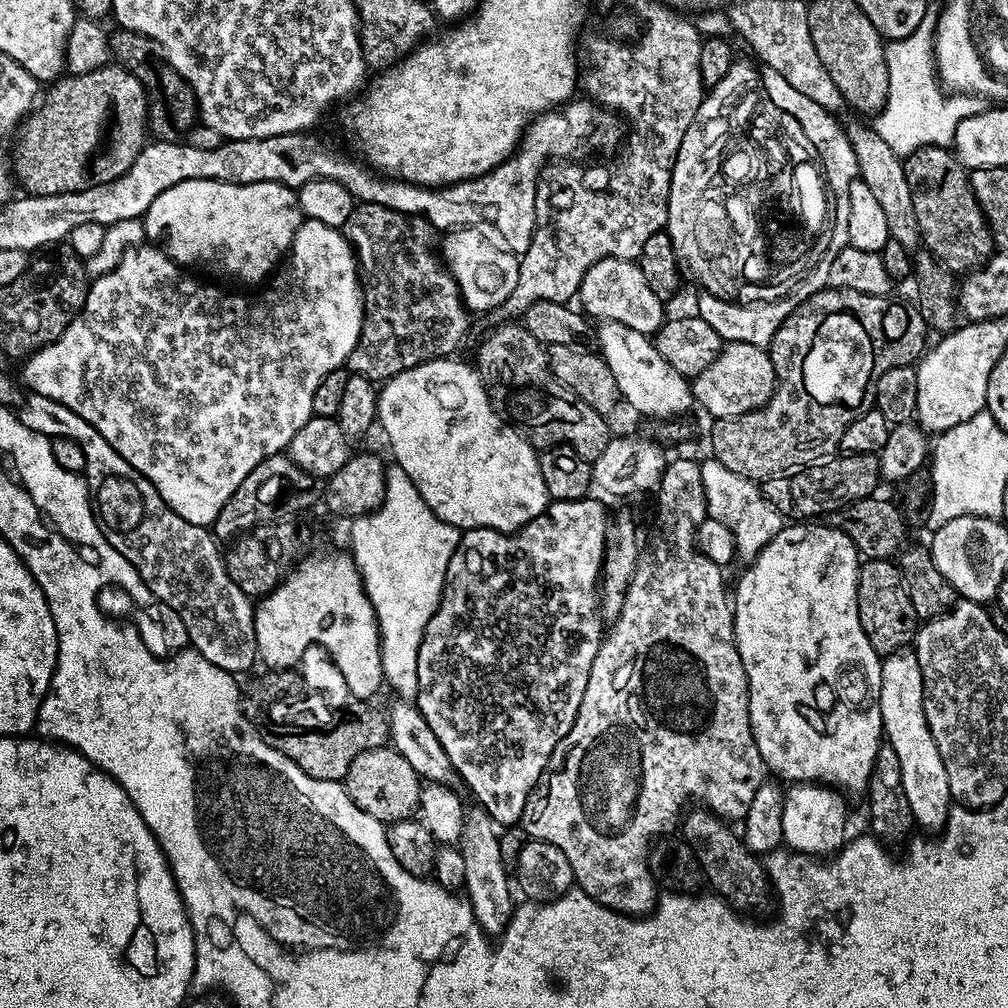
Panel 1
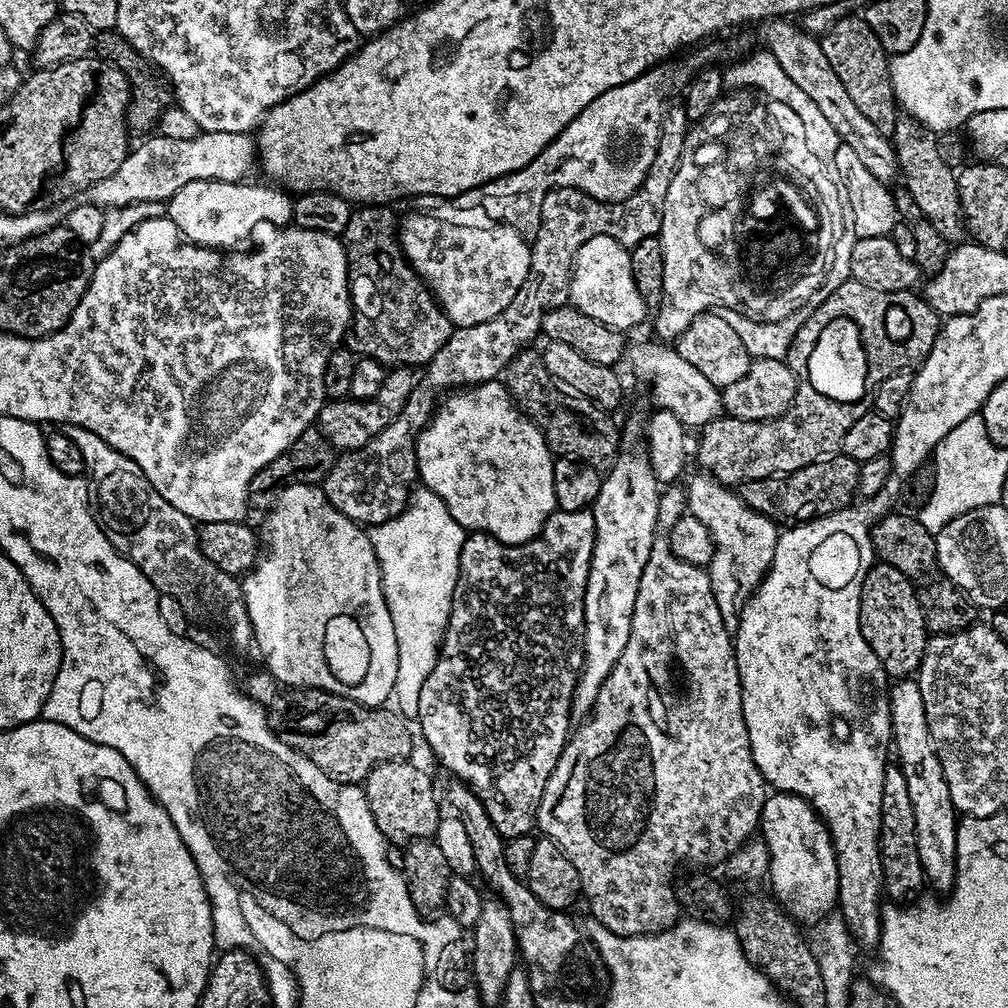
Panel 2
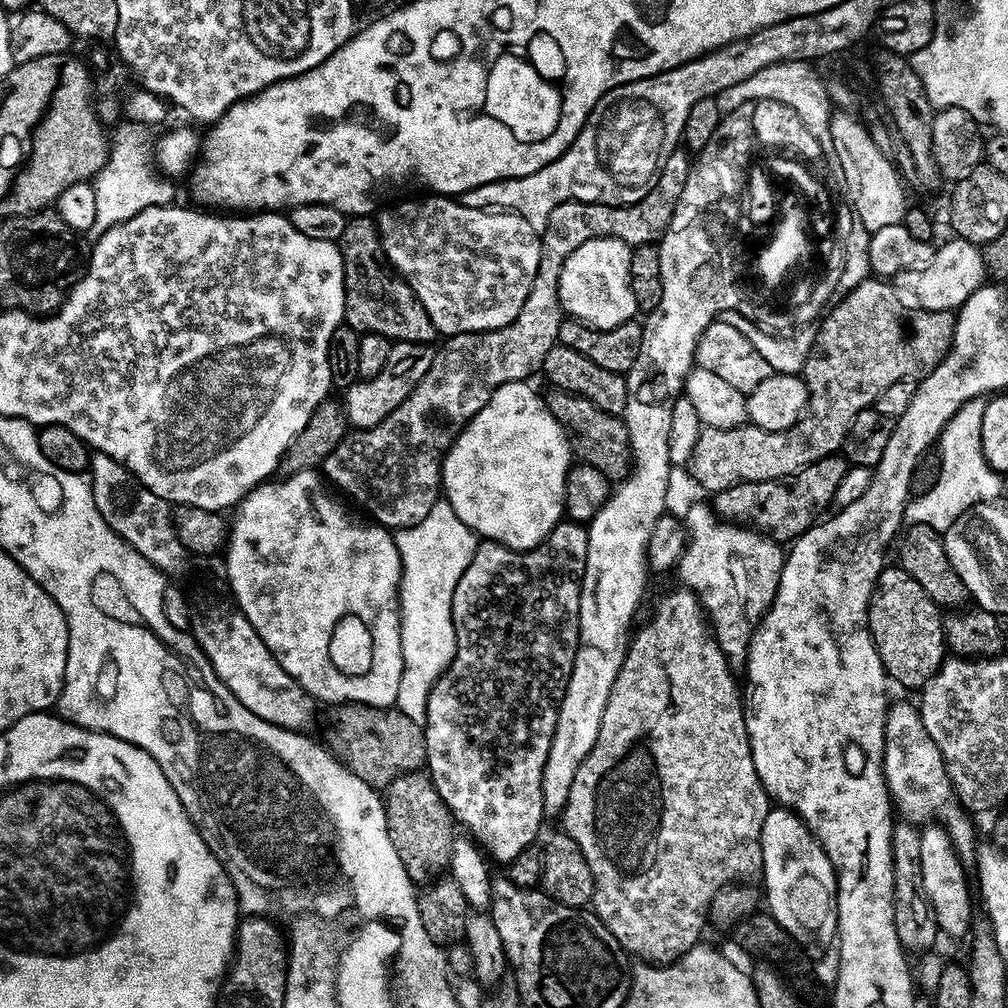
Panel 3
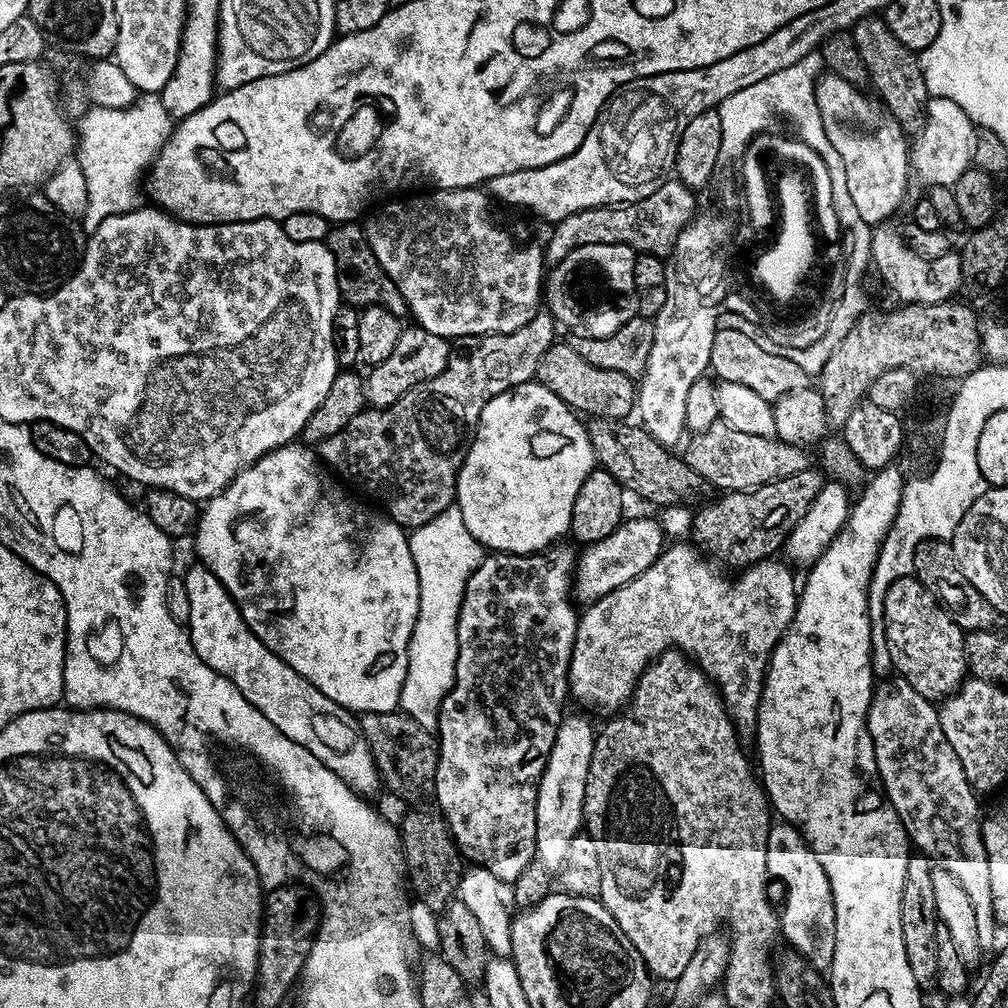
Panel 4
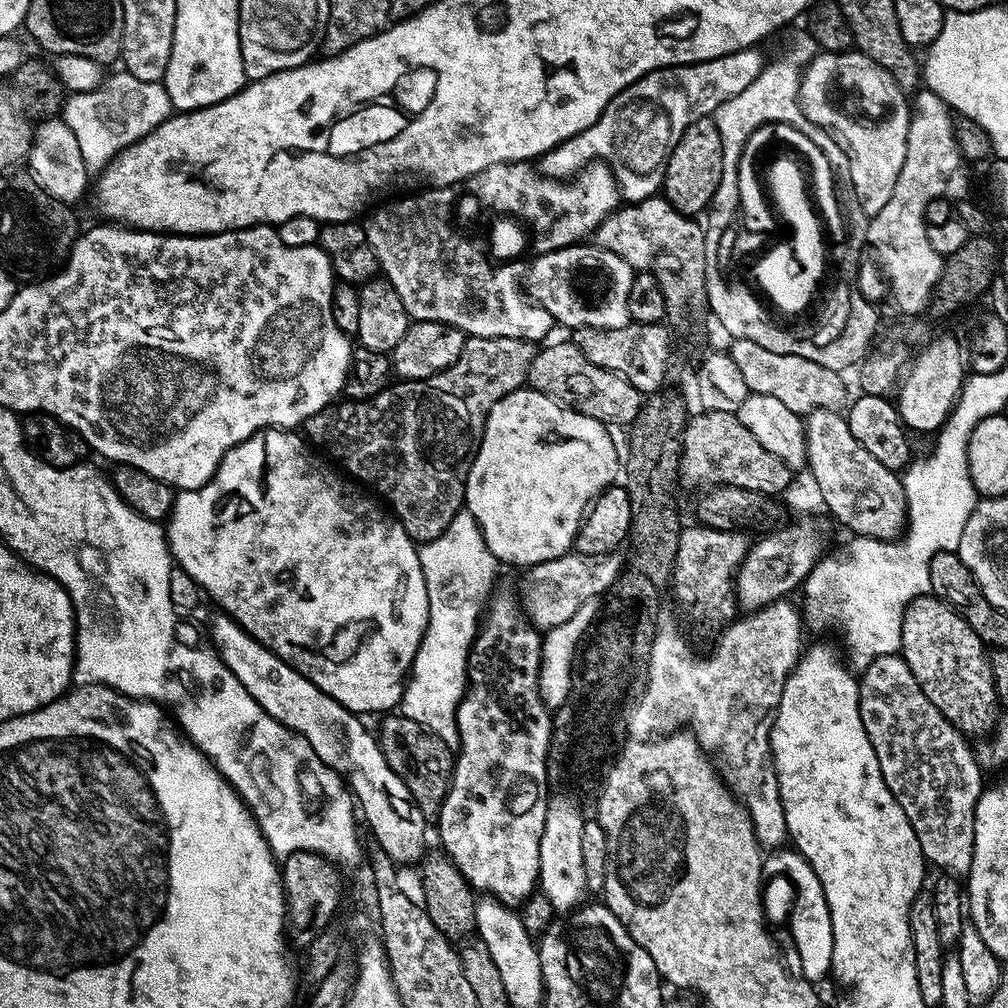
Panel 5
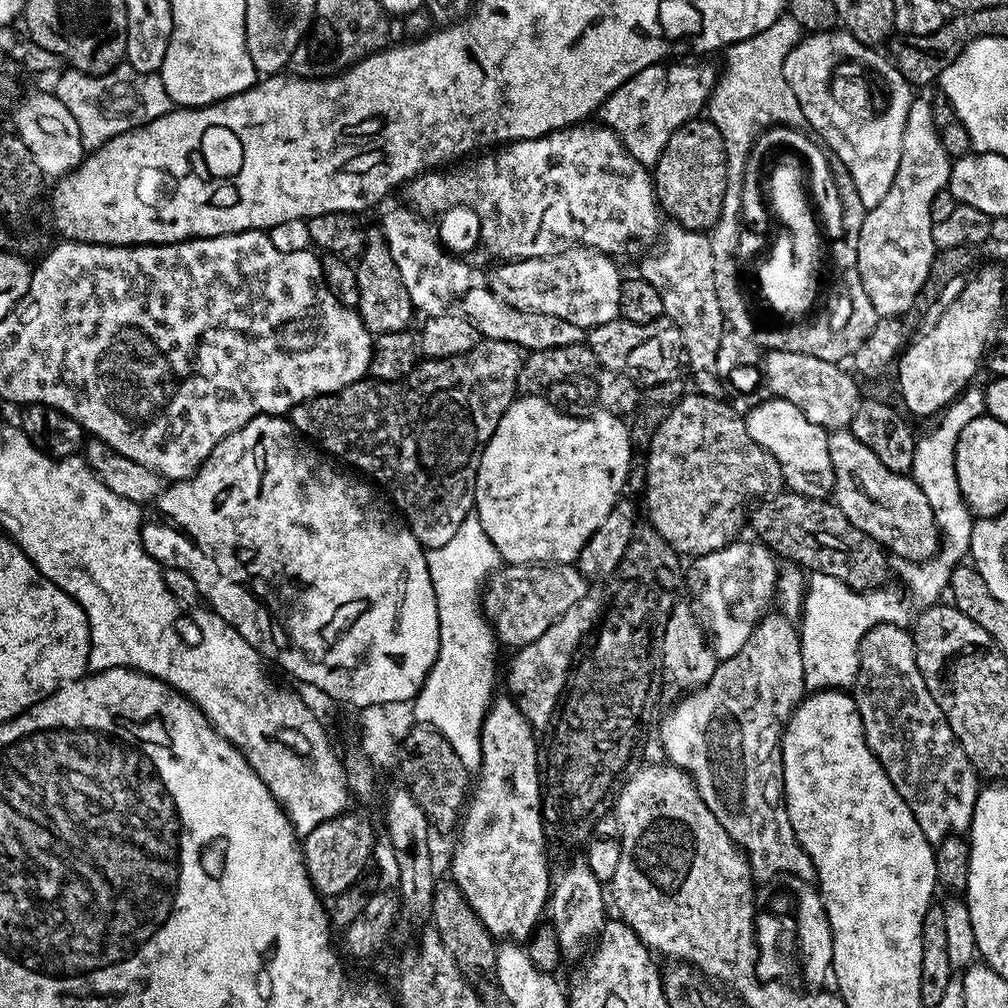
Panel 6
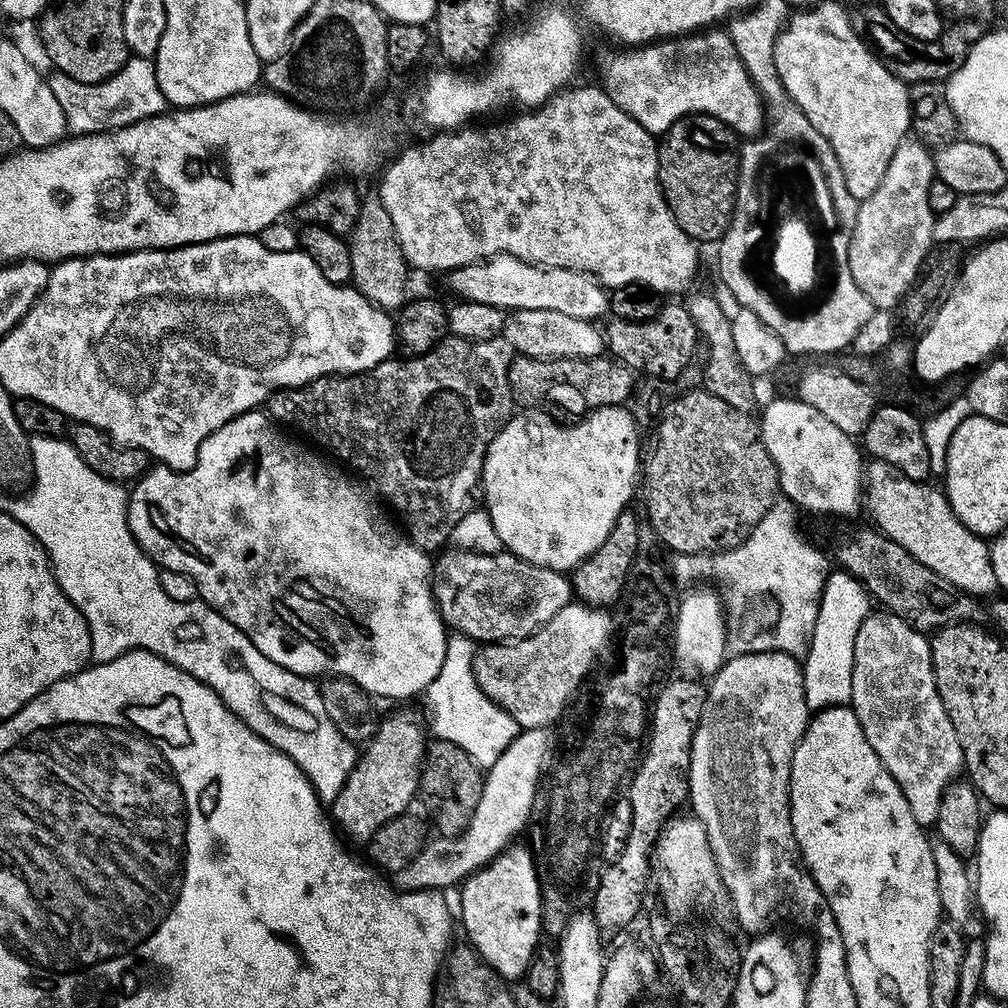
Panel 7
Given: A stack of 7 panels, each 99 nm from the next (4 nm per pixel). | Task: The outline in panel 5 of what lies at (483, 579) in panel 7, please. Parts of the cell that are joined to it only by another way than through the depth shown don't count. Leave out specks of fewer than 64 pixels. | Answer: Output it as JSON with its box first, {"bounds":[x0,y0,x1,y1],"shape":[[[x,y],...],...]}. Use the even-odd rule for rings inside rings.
{"bounds":[518,551,625,630],"shape":[[[619,551],[605,556],[582,556],[569,554],[533,564],[523,573],[524,581],[518,584],[518,599],[524,615],[538,630],[547,630],[562,626],[566,618],[571,618],[578,611],[582,602],[590,602],[596,597],[603,597],[615,585],[624,570],[625,557]]]}

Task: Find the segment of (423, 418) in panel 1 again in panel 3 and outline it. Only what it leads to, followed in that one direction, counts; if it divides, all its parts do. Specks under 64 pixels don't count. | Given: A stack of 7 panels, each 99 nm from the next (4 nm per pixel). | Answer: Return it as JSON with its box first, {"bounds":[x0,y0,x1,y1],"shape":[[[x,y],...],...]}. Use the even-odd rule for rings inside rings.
{"bounds":[442,380,574,552],"shape":[[[511,380],[502,386],[498,386],[498,390],[492,392],[490,402],[486,402],[486,406],[482,410],[478,410],[478,414],[474,414],[474,418],[458,434],[456,441],[444,453],[442,461],[442,492],[448,504],[454,506],[454,514],[458,514],[458,518],[462,518],[462,522],[466,522],[468,529],[476,533],[477,537],[484,540],[494,540],[496,543],[504,544],[507,548],[514,548],[518,552],[539,546],[554,530],[554,526],[561,523],[562,517],[565,515],[566,478],[568,477],[568,469],[574,463],[574,453],[568,433],[554,418],[554,414],[548,408],[547,399],[543,395],[539,396],[530,385],[531,383],[523,380]]]}

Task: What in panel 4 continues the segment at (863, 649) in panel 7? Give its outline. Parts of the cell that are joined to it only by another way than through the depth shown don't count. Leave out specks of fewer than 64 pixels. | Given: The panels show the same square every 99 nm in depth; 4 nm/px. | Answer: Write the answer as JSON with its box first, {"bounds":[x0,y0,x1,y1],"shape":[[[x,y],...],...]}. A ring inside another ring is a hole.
{"bounds":[868,678,998,950],"shape":[[[884,678],[884,680],[875,685],[872,690],[872,701],[868,707],[868,729],[870,730],[870,738],[874,746],[874,758],[876,765],[880,771],[880,783],[884,785],[884,794],[888,801],[894,806],[894,810],[898,814],[898,818],[902,822],[902,826],[908,831],[909,841],[913,845],[916,844],[921,853],[927,856],[929,860],[935,862],[939,867],[944,868],[950,874],[954,874],[954,878],[962,886],[962,890],[966,890],[966,894],[970,894],[970,903],[974,906],[974,915],[978,918],[978,942],[981,949],[988,950],[988,947],[996,940],[996,931],[998,925],[996,915],[992,909],[992,895],[990,894],[990,862],[986,854],[986,846],[984,845],[984,829],[982,827],[982,811],[980,812],[980,804],[978,793],[972,788],[970,782],[967,781],[966,773],[962,768],[961,762],[958,762],[958,754],[954,754],[954,746],[950,746],[950,742],[946,738],[946,734],[942,734],[942,726],[940,725],[940,714],[937,705],[931,700],[927,700],[922,694],[918,694],[918,690],[914,690],[914,686],[910,686],[908,681],[903,678],[895,678],[896,680],[888,680],[892,678]]]}

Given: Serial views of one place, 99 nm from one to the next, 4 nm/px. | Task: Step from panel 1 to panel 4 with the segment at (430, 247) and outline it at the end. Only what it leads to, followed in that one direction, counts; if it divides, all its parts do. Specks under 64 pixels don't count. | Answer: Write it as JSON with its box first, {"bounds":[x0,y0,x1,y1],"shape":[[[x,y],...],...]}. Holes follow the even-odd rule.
{"bounds":[326,223,408,317],"shape":[[[333,223],[329,227],[326,243],[330,254],[334,254],[336,285],[340,287],[340,299],[345,305],[363,310],[378,304],[399,317],[403,317],[408,312],[406,302],[402,298],[395,280],[390,279],[384,273],[378,258],[374,258],[374,250],[370,250],[370,242],[359,223]]]}

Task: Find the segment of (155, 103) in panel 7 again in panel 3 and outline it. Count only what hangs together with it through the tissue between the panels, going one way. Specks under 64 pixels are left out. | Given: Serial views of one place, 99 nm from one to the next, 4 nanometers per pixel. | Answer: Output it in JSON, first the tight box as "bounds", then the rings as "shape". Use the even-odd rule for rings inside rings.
{"bounds":[86,122,177,242],"shape":[[[124,122],[111,133],[108,161],[105,162],[104,169],[94,177],[94,203],[98,211],[86,234],[89,241],[94,242],[102,238],[106,230],[134,218],[134,214],[142,210],[160,208],[177,199],[176,188],[172,185],[175,183],[154,171],[154,152],[144,132],[147,132],[145,125]]]}

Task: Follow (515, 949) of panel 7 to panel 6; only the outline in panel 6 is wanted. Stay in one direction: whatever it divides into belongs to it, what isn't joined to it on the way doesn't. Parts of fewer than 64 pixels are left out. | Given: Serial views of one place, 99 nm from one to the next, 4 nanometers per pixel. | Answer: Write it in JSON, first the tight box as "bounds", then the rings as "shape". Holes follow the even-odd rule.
{"bounds":[450,695,550,942],"shape":[[[503,695],[492,700],[481,726],[480,769],[458,828],[460,841],[452,852],[450,880],[462,890],[466,902],[470,902],[474,914],[482,918],[492,937],[504,942],[524,942],[541,923],[543,916],[540,915],[545,915],[550,899],[548,856],[544,853],[546,825],[542,815],[542,760],[538,755],[538,744],[536,748],[537,733],[532,724],[522,710],[518,710],[511,695]]]}

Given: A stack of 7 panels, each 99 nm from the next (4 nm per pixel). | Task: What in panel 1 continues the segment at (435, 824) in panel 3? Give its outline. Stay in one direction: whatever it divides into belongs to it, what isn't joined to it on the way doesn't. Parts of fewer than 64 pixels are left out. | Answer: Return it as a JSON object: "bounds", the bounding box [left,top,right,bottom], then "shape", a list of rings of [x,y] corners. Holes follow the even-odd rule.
{"bounds":[342,746,422,822],"shape":[[[391,746],[358,754],[358,758],[350,762],[348,774],[342,783],[352,801],[363,812],[382,822],[407,820],[420,807],[422,777],[416,773],[414,766],[410,766],[410,762],[406,762],[406,758],[402,758],[402,754],[398,754]]]}

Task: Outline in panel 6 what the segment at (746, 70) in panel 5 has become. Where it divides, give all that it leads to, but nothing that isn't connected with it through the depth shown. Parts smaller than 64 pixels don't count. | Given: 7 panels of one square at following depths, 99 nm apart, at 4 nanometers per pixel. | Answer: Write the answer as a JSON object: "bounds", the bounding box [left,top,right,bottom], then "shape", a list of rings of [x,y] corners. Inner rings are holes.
{"bounds":[602,62,717,166],"shape":[[[661,62],[646,66],[622,86],[608,95],[602,105],[603,123],[615,132],[620,143],[633,160],[645,166],[655,166],[670,134],[682,127],[687,120],[695,120],[705,111],[708,98],[717,83],[717,73],[696,64]]]}

